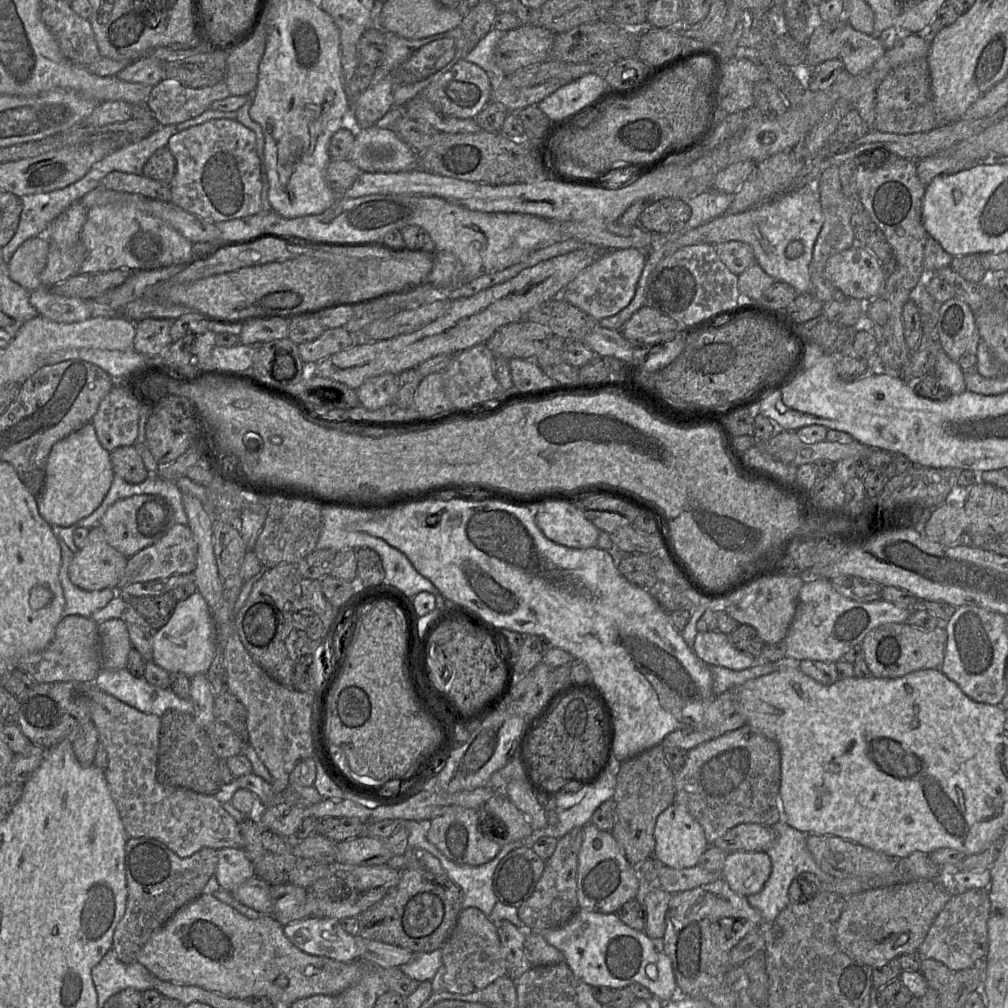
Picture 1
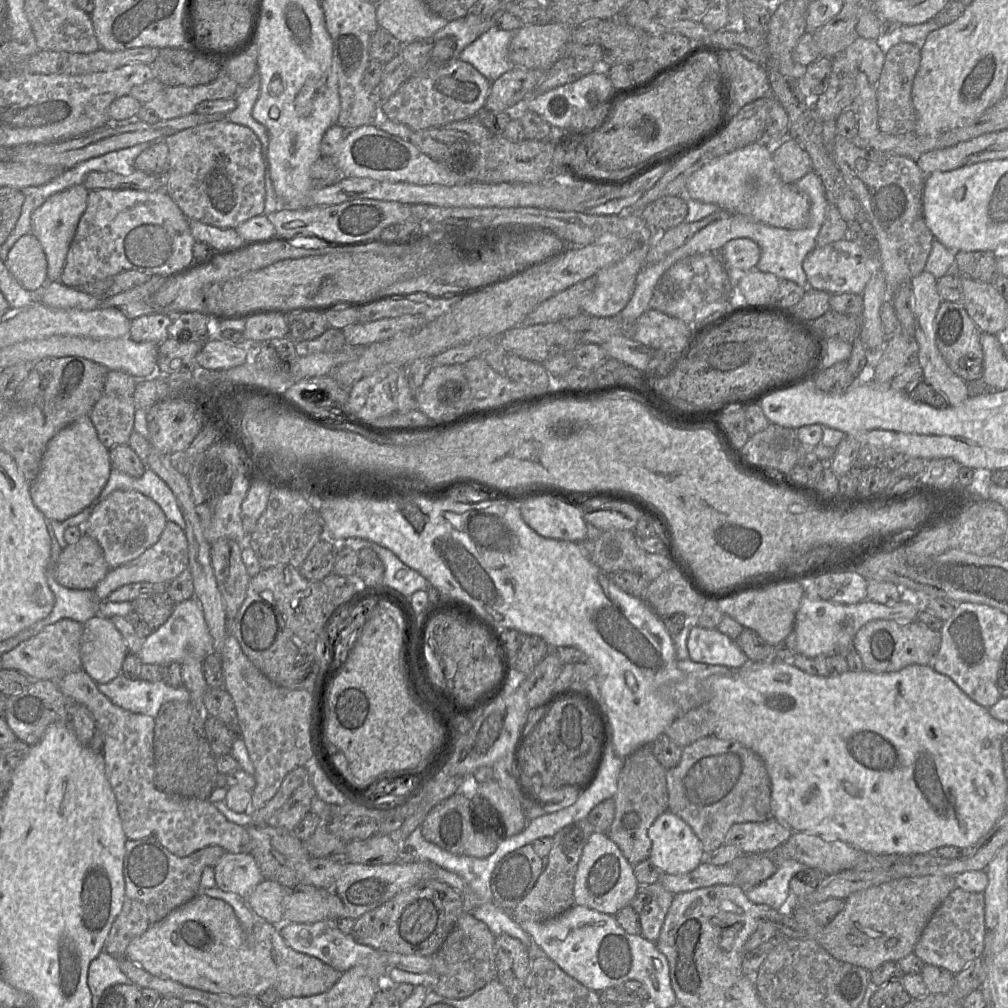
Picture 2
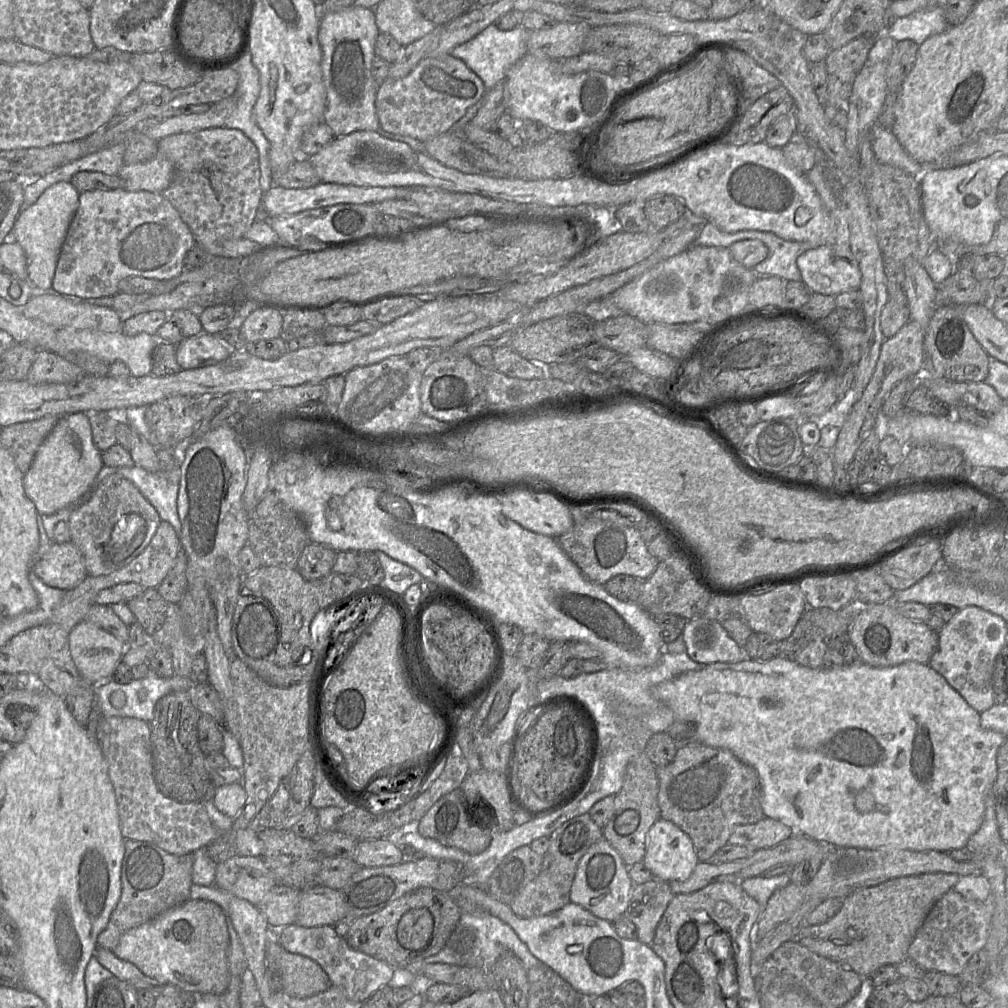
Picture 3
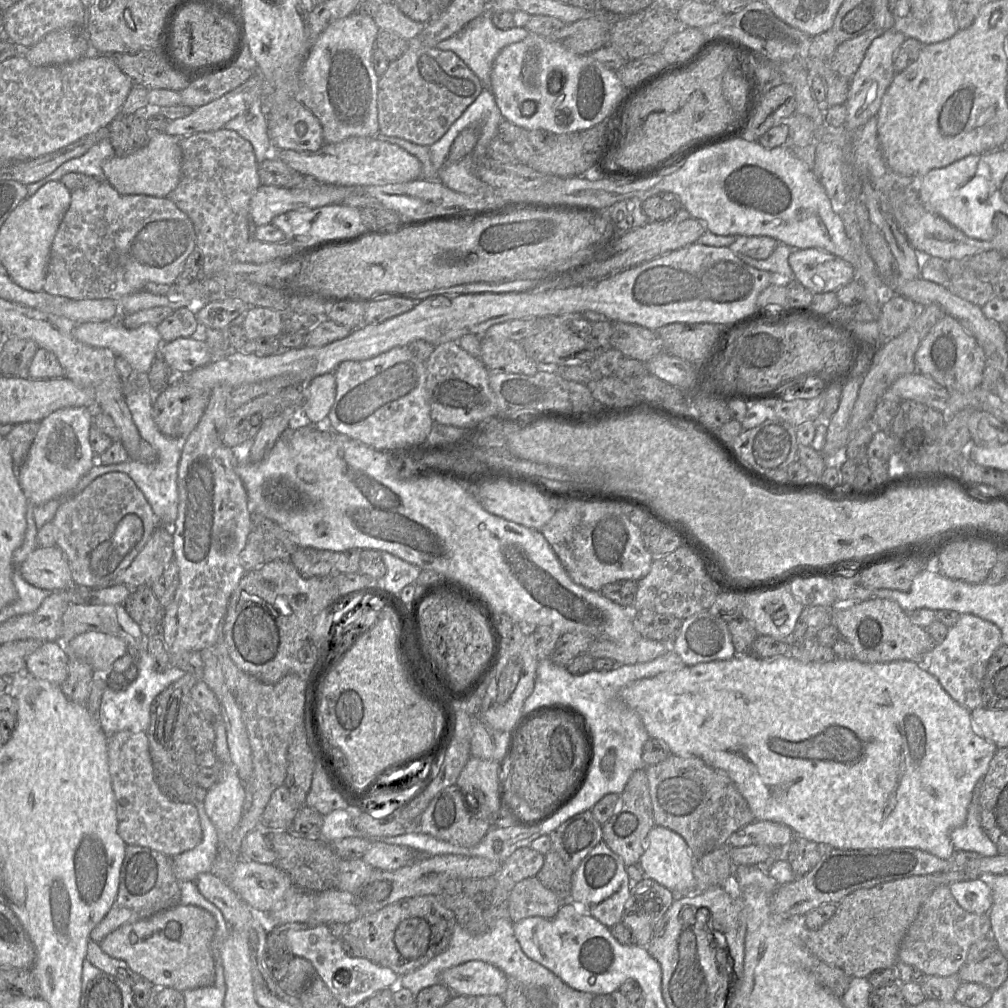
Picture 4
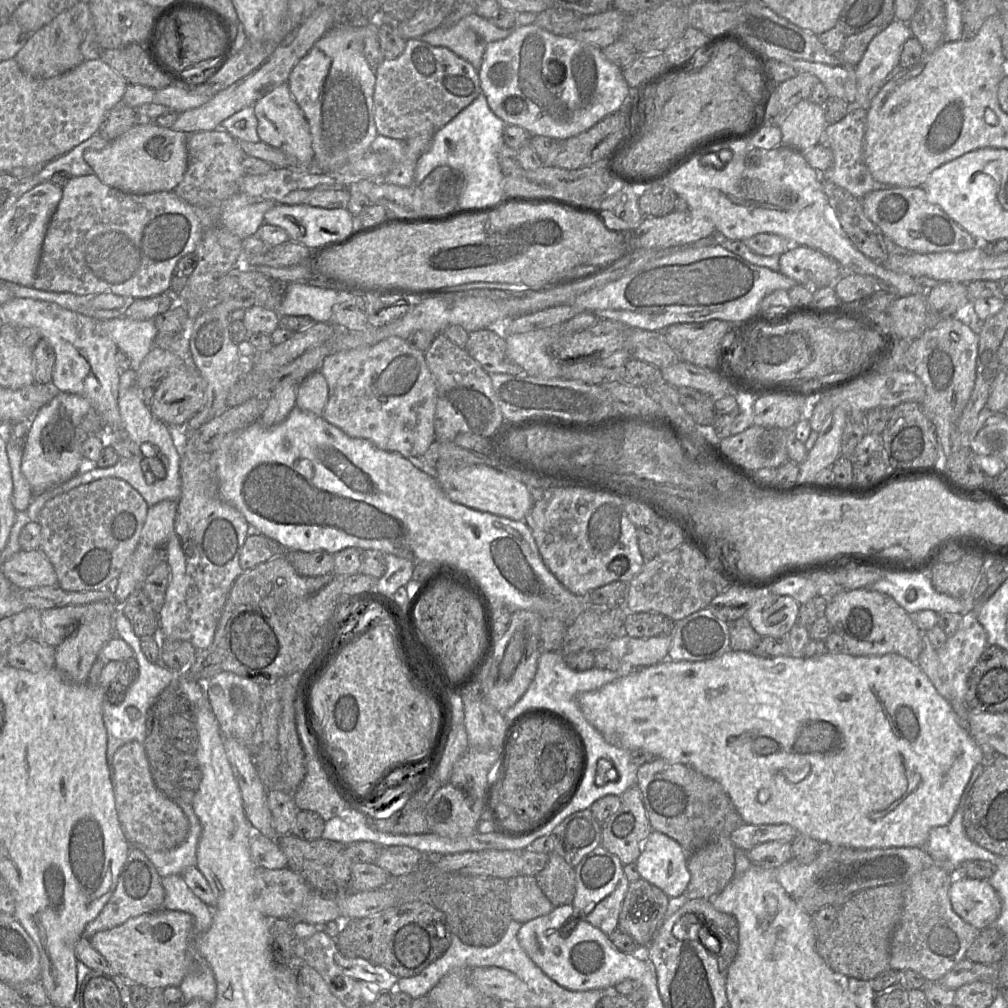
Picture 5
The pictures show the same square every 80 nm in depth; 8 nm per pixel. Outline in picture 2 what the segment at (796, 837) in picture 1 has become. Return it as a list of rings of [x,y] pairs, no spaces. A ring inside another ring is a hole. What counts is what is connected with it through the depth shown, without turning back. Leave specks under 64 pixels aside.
[[[792,859],[775,861],[776,872],[759,885],[746,890],[747,898],[755,904],[766,904],[784,910],[790,904],[790,881],[806,865]]]

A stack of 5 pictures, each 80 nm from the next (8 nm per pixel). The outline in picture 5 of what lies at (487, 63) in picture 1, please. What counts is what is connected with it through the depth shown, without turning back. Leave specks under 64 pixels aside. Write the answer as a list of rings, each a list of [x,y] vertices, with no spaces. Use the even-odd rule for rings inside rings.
[[[473,13],[453,26],[441,25],[413,39],[447,48],[479,70],[488,44],[505,39],[513,30],[498,28],[489,19]]]

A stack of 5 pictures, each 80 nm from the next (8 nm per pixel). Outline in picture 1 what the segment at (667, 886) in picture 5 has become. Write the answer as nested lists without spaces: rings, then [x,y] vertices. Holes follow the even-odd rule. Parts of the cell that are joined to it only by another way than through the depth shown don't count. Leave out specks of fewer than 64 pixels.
[[[673,802],[657,817],[654,828],[655,848],[653,854],[664,866],[685,869],[697,866],[701,855],[708,847],[701,825],[685,810]]]

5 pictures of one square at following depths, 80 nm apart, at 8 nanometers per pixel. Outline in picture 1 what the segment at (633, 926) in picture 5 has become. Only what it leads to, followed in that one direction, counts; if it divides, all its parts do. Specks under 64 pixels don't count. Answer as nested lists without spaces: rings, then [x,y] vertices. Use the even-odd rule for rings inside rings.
[[[654,887],[646,893],[639,893],[636,897],[644,906],[646,923],[643,932],[655,942],[661,941],[666,929],[666,912],[672,894],[660,887]]]

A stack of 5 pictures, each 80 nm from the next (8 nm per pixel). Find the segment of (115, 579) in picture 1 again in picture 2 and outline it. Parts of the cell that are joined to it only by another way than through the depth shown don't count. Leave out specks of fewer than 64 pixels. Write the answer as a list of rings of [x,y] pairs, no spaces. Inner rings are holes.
[[[89,535],[64,547],[50,569],[60,585],[78,590],[93,590],[111,570],[102,548]]]

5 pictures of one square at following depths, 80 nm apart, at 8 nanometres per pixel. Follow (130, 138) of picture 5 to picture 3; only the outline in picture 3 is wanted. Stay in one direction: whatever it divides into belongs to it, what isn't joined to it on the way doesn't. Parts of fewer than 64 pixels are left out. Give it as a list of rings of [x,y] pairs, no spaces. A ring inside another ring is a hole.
[[[159,153],[151,160],[136,164],[124,164],[118,172],[123,180],[123,189],[128,191],[148,191],[162,194],[171,184],[174,177],[174,169],[171,162]]]

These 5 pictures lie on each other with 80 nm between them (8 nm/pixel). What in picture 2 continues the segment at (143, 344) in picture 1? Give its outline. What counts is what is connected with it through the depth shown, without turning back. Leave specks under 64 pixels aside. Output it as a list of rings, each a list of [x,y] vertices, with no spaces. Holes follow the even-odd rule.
[[[163,312],[143,315],[131,321],[129,337],[135,342],[153,342],[157,345],[165,341],[172,317]]]

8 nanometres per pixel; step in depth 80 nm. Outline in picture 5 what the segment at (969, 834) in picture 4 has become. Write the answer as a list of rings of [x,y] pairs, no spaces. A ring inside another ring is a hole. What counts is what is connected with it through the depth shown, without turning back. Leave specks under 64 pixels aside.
[[[984,760],[974,767],[951,821],[932,828],[923,847],[935,864],[947,872],[953,872],[967,860],[984,860],[993,864],[1001,857],[972,842],[967,837],[963,825],[964,813],[970,802],[970,791],[974,782],[984,772],[985,763]]]

